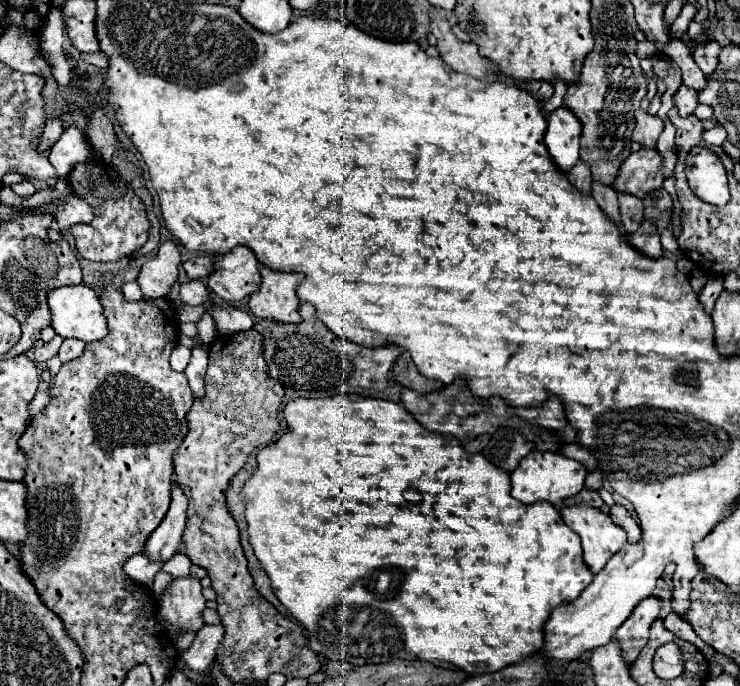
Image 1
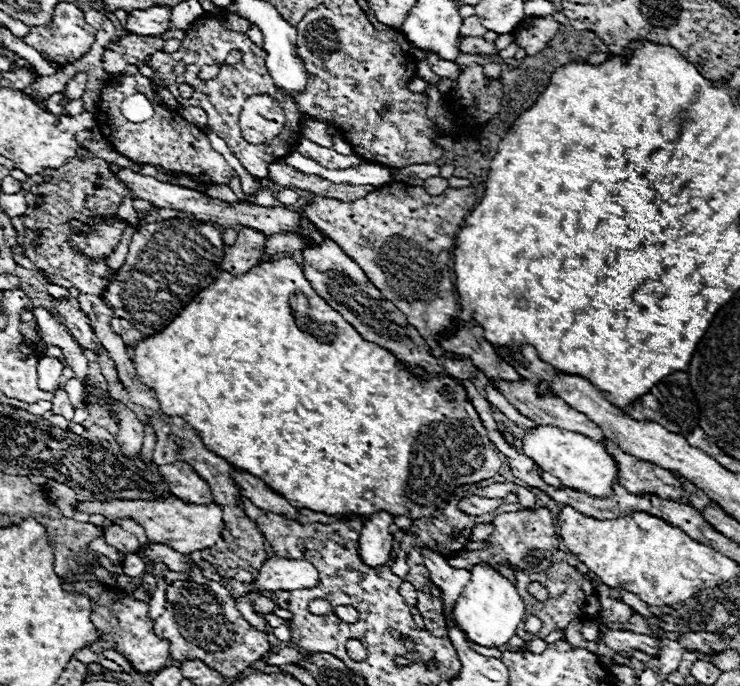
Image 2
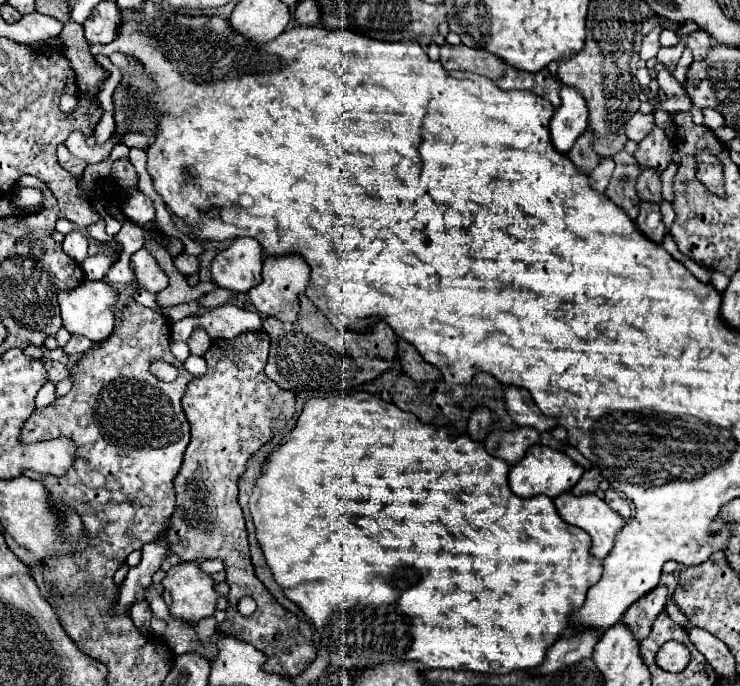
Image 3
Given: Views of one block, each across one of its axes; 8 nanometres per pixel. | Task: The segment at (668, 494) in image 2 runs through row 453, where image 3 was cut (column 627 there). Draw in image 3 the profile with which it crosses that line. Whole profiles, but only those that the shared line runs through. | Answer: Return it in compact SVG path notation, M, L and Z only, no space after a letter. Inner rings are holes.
M656 586L644 598L636 600L626 612L624 612L624 622L636 632L638 640L644 640L652 628L652 622L656 616L664 610L664 604L668 600L668 588L666 586Z

